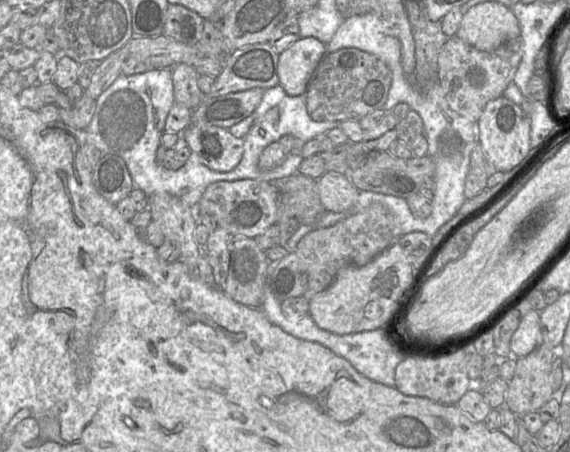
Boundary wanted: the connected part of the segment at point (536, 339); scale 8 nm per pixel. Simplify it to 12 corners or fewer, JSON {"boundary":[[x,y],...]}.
{"boundary":[[540,311],[521,318],[510,348],[515,358],[543,344]]}

